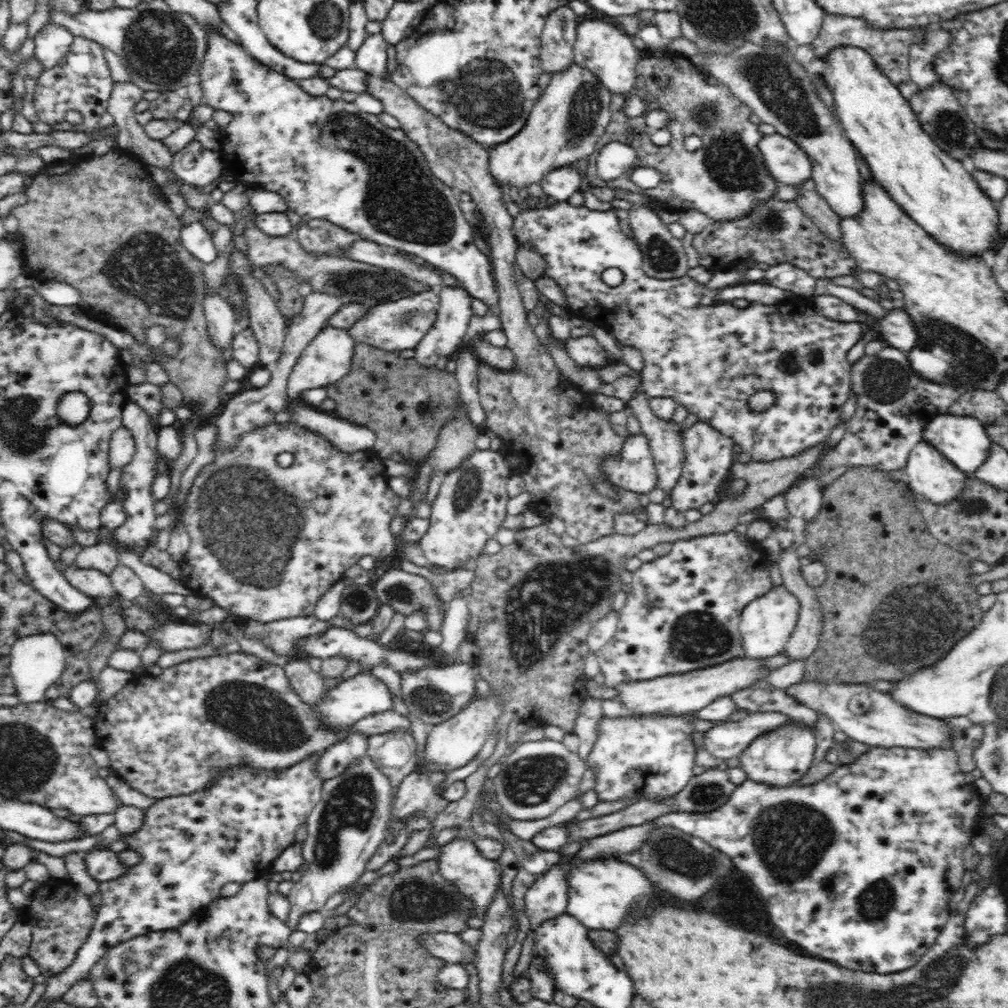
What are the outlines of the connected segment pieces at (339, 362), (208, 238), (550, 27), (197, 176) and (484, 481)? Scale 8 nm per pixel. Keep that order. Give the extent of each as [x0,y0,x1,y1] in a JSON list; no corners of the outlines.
[[287,325,358,400],[180,221,218,265],[541,6,578,74],[171,140,225,187],[421,450,510,570]]

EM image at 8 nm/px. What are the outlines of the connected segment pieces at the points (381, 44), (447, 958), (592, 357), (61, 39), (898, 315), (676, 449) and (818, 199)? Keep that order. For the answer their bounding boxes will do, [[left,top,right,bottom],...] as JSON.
[[354,32,389,78],[419,932,477,963],[563,334,611,368],[34,23,75,70],[878,309,918,352],[627,389,686,496],[797,178,843,242]]

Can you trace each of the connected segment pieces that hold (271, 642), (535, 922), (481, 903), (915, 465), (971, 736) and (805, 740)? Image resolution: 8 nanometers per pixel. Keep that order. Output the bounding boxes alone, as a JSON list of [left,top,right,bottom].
[[238,615,331,658],[524,865,570,930],[437,838,502,929],[904,442,972,504],[940,716,984,772],[738,724,815,786]]

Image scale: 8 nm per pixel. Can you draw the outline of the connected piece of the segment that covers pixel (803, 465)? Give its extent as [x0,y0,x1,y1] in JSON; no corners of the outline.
[467,442,827,733]

